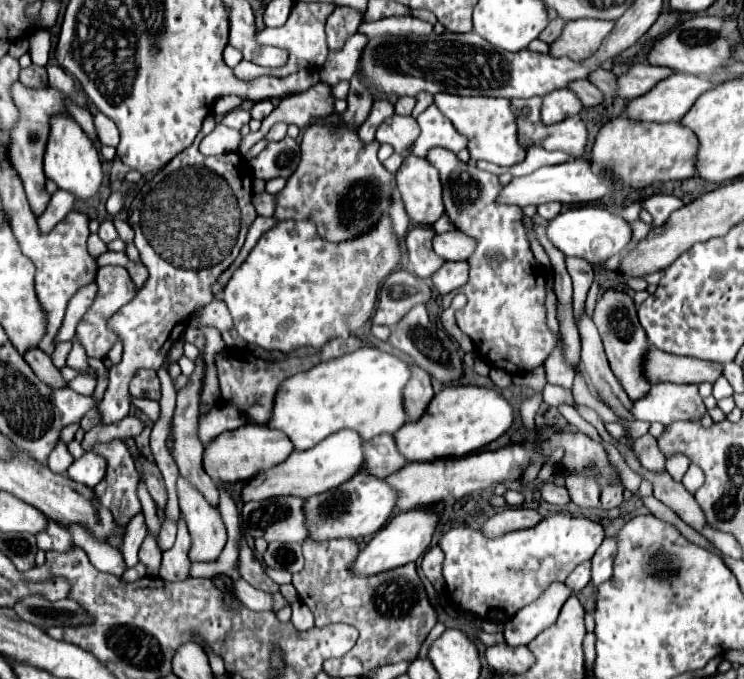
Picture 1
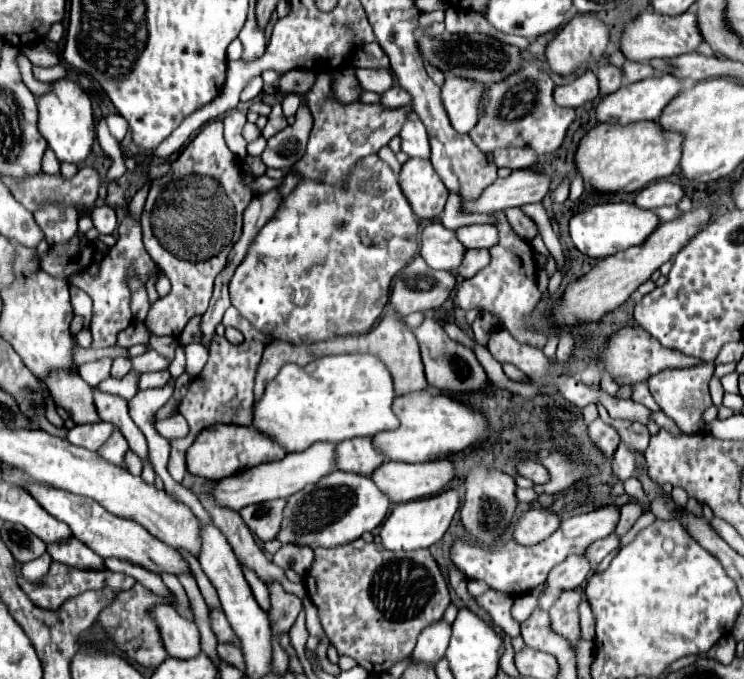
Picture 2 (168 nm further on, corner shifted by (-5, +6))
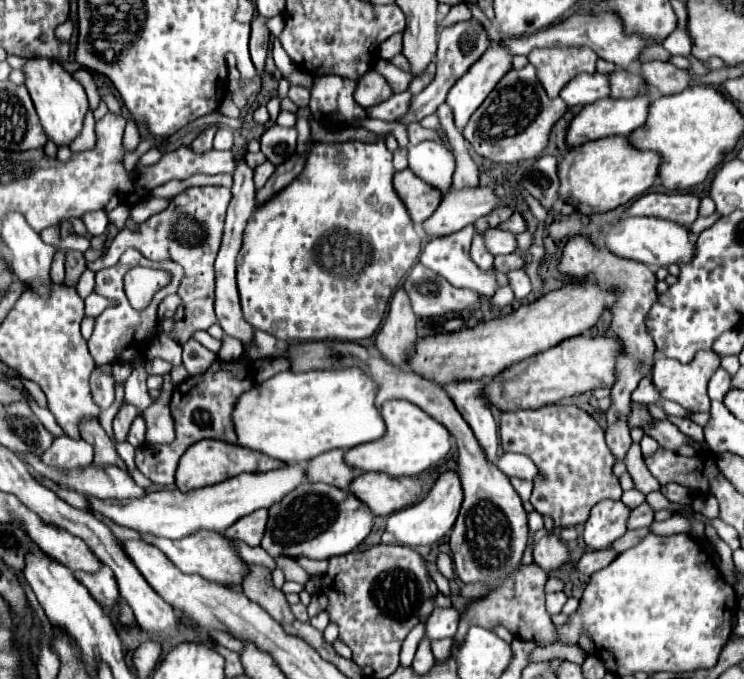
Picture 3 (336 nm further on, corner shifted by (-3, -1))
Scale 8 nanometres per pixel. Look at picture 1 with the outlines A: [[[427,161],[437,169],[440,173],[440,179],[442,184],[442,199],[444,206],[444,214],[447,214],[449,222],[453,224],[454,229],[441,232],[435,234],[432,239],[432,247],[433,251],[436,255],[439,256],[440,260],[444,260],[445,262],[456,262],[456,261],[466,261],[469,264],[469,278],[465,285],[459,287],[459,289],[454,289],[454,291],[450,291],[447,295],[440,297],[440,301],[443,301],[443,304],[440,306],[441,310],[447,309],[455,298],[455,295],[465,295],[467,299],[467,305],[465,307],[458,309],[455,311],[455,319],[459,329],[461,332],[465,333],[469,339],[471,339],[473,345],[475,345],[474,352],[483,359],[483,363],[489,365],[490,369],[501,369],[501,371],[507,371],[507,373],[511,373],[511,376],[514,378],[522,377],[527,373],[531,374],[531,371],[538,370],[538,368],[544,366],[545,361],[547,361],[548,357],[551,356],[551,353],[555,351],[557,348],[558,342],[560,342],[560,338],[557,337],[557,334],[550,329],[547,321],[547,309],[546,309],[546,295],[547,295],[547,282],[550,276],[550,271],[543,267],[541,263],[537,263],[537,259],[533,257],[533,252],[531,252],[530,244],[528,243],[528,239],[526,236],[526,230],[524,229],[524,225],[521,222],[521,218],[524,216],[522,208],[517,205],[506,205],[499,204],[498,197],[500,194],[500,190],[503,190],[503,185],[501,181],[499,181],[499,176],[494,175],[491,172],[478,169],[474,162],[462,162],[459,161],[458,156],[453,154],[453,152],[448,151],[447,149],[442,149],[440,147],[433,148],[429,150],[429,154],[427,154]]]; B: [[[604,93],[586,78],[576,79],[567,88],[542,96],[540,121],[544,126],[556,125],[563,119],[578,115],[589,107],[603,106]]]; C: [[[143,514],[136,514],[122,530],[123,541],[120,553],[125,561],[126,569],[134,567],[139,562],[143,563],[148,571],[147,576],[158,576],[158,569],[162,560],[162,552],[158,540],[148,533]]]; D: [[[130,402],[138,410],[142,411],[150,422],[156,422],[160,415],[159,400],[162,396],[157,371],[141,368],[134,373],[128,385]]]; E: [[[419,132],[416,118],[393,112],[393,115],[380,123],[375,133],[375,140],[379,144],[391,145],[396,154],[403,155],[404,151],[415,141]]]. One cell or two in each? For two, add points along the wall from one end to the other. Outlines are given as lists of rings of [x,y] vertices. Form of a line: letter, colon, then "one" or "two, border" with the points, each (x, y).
A: two, border (454, 228), (464, 232), (475, 242), (474, 249), (467, 259)
B: two, border (567, 88), (578, 98), (585, 109)
C: two, border (148, 533), (137, 551), (139, 561)
D: two, border (130, 396), (152, 399), (158, 402)
E: one

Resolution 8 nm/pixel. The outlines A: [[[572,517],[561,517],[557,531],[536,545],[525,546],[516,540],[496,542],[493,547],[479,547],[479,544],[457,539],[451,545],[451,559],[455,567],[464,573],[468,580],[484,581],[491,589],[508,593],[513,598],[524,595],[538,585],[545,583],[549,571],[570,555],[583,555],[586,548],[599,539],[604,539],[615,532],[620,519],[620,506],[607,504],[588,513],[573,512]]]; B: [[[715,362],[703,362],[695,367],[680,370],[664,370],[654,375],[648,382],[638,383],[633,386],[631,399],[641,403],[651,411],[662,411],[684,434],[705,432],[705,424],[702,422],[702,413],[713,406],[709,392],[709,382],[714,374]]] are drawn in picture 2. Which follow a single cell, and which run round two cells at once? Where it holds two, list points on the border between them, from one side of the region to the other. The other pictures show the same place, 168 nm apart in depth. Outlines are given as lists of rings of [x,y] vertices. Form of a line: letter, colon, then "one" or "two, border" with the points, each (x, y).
A: one
B: two, border (647, 382), (649, 392), (661, 410)

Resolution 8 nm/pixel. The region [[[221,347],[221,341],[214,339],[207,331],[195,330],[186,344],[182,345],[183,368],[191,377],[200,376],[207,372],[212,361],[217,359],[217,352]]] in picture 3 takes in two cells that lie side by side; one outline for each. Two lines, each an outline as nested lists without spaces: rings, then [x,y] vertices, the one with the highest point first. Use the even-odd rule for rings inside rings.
[[[195,330],[195,332],[191,334],[191,339],[198,341],[199,344],[202,344],[202,346],[205,346],[206,349],[214,353],[219,352],[221,347],[221,341],[214,339],[207,331]]]
[[[189,339],[186,344],[182,345],[182,348],[183,368],[187,370],[187,374],[191,377],[200,376],[207,372],[212,361],[218,358],[217,353],[206,349],[205,346],[194,339]]]

